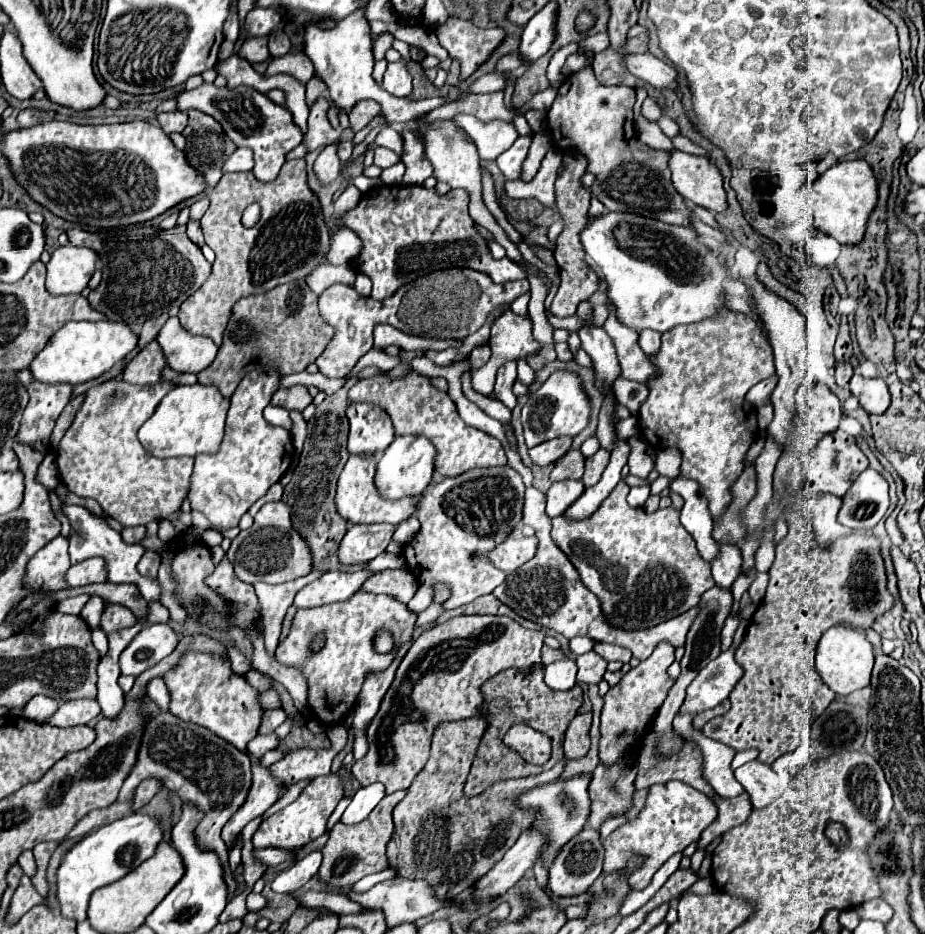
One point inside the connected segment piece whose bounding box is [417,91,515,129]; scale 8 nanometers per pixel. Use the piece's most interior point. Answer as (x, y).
(484, 106)

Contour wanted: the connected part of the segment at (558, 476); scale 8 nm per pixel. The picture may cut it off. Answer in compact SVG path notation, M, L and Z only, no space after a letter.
M570 450L568 454L564 454L556 462L556 466L554 466L552 474L550 474L550 480L566 480L566 478L578 480L578 478L582 478L582 474L584 474L584 460L586 458L584 458L584 454L580 450Z

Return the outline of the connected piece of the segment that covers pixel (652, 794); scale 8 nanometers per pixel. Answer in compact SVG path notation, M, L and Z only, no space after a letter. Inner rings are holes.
M670 780L664 784L654 784L648 790L648 798L640 814L616 828L608 838L604 838L604 870L602 876L612 872L624 872L628 886L632 890L644 890L654 872L676 852L684 852L686 846L696 842L704 828L716 820L716 805L705 794L688 786L680 780ZM630 856L642 856L644 862L638 868L632 868Z

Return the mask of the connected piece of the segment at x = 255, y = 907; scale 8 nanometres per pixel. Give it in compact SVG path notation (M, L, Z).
M250 892L248 898L246 898L246 906L248 906L250 912L258 912L258 910L262 910L266 904L268 904L268 900L266 900L264 896L260 896L260 894L254 894L254 892Z

